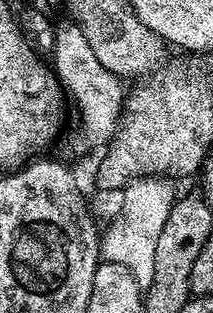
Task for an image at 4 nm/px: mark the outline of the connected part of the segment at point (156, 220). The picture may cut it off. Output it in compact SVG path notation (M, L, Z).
M143 178L133 180L124 187L122 196L124 204L120 211L124 219L116 219L103 232L100 241L101 256L109 263L126 265L134 275L134 281L143 289L150 285L154 278L154 248L158 246L158 236L162 233L162 225L166 225L166 217L172 208L174 194L168 187L151 187L151 182Z

